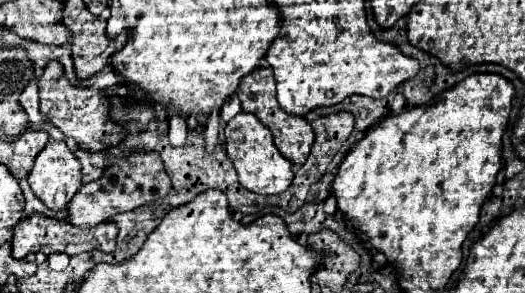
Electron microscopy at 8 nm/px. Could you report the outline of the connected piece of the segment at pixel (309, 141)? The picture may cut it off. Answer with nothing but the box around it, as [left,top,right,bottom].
[236,68,314,164]

